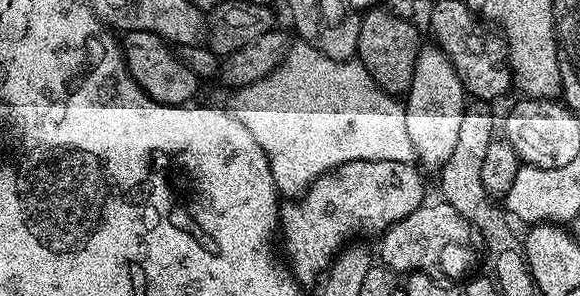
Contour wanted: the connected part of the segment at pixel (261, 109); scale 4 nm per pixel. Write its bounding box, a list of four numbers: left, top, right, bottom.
[233,41,414,197]

